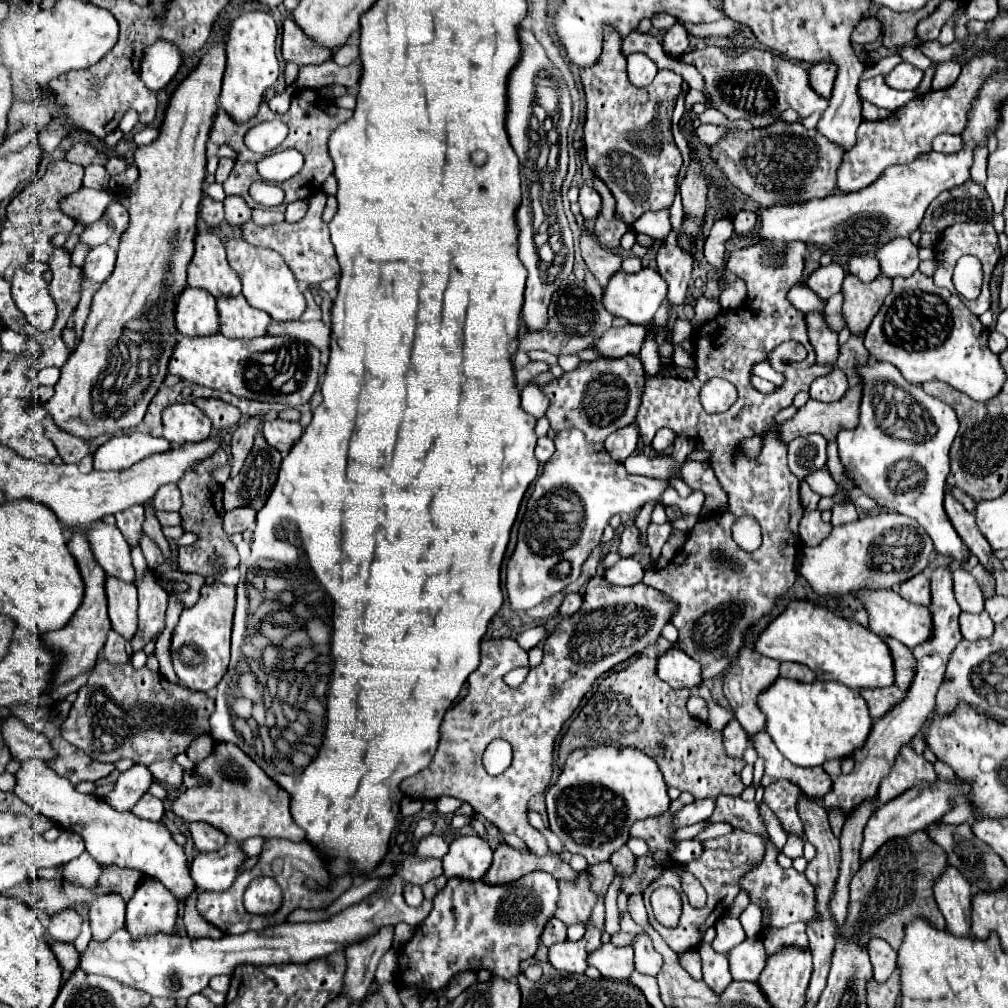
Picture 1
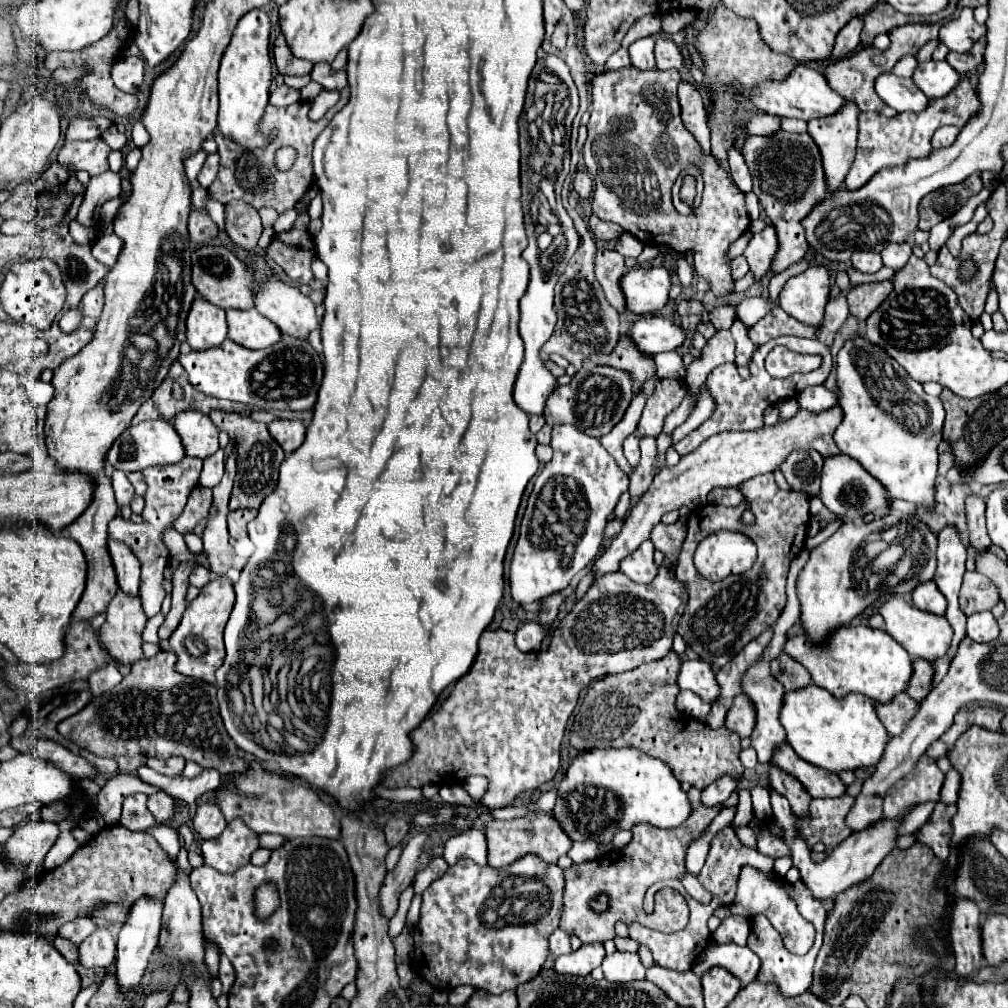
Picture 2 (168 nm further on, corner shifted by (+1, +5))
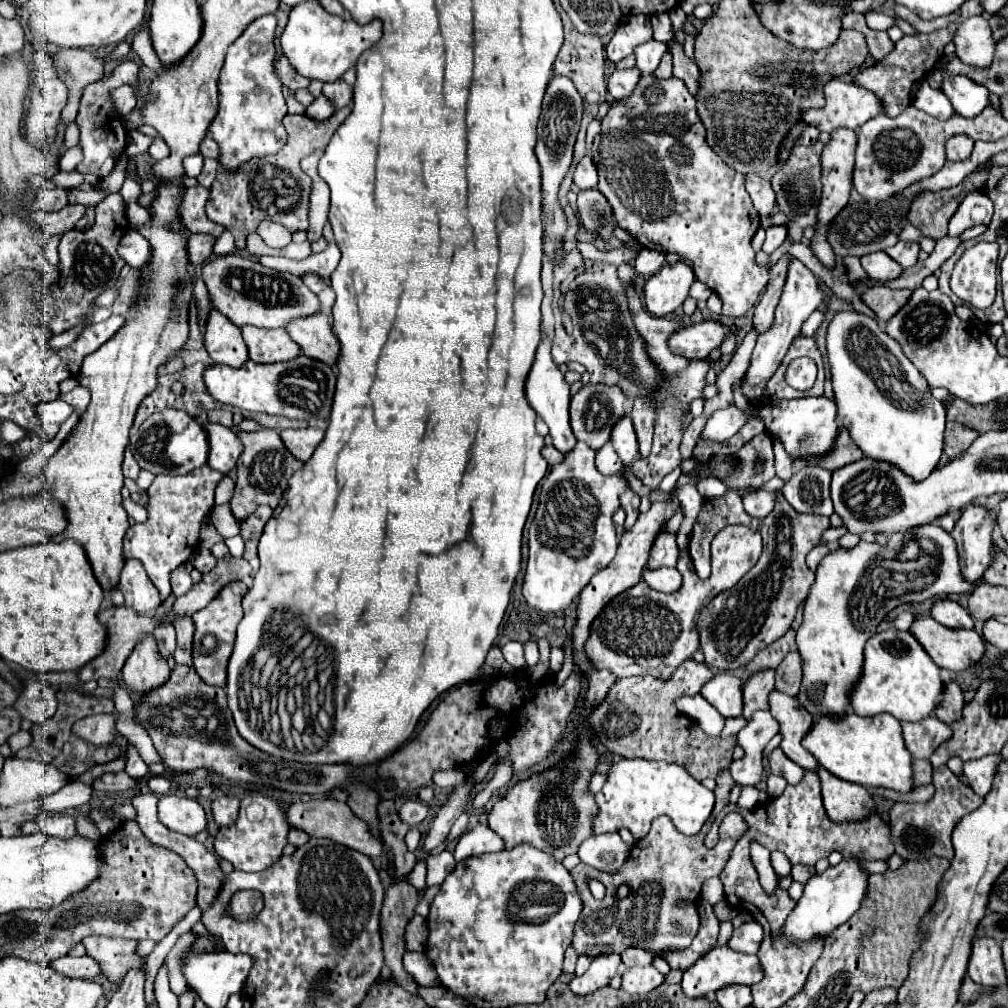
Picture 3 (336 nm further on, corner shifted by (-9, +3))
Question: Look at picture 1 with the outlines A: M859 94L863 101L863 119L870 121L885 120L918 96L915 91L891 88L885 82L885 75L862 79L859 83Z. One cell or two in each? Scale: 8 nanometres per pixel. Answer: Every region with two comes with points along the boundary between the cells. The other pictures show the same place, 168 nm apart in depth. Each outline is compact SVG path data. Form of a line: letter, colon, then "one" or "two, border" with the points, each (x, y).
A: two, border (863, 102), (867, 100), (891, 112)

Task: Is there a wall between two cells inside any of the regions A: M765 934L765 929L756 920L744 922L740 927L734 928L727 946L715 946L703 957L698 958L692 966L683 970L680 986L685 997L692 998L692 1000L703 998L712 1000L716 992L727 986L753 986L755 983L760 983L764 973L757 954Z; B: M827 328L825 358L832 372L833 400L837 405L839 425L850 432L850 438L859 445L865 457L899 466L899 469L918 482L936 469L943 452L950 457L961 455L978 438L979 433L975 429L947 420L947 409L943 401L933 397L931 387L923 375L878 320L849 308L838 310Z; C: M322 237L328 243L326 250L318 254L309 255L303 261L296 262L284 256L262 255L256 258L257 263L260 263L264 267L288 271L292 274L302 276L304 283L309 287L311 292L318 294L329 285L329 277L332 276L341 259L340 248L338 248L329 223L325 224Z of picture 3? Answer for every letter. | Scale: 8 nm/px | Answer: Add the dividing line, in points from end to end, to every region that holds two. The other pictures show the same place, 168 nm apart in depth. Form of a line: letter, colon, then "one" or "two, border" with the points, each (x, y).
A: two, border (727, 946), (739, 952), (756, 954)
B: two, border (948, 421), (944, 425), (943, 430), (943, 451)
C: two, border (302, 276), (307, 273), (315, 273), (327, 281)

